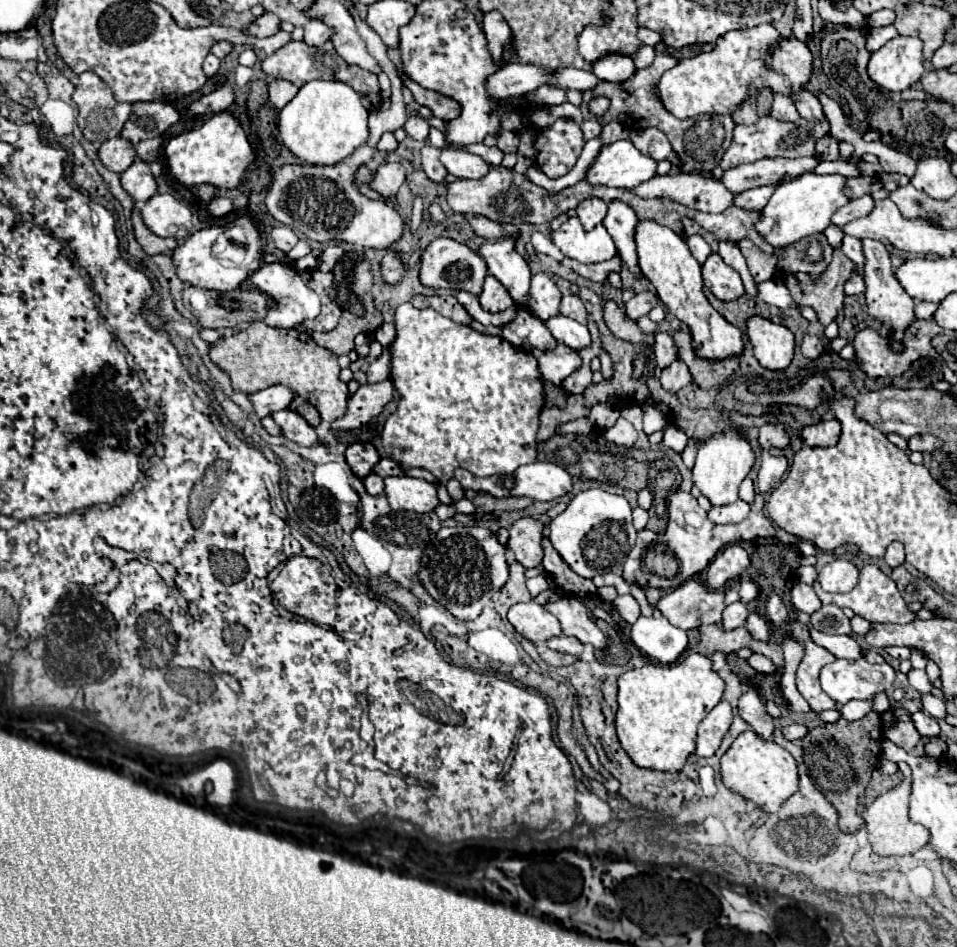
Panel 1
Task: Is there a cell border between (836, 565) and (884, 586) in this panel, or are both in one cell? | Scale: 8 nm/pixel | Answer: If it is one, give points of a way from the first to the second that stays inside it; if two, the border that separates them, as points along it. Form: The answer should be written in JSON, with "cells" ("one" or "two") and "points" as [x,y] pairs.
{"cells":"two","points":[[817,583],[820,584],[820,587],[825,592],[851,592],[857,585],[858,577],[860,577],[859,566]]}

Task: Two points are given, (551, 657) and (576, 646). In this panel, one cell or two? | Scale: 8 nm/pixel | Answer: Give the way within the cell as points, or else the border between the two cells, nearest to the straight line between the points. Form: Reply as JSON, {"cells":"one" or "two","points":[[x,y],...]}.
{"cells":"two","points":[[544,648],[556,650],[557,652],[563,654],[570,654],[571,656],[574,656],[578,659]]}

